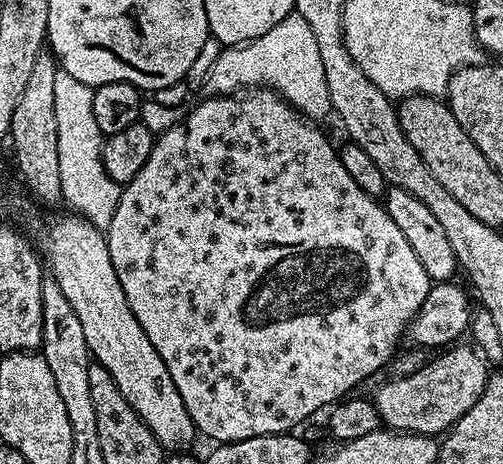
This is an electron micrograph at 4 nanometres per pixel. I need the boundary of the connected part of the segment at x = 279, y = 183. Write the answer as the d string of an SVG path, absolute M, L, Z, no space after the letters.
M260 86L248 90L242 90L232 96L209 96L202 104L194 106L190 112L182 115L181 121L171 130L160 133L153 141L151 158L143 162L143 170L131 178L129 184L124 185L119 198L119 206L115 206L115 218L111 218L111 226L105 232L105 241L111 254L111 266L115 266L115 274L119 277L119 286L123 286L123 294L127 294L127 306L131 306L131 314L139 318L139 326L143 326L143 334L151 338L151 346L163 358L167 366L167 374L171 374L171 382L175 382L175 390L183 398L183 406L187 406L187 414L193 420L193 425L197 427L198 433L202 437L210 436L213 442L218 445L225 443L239 442L240 439L256 438L259 435L279 435L281 433L292 433L297 427L296 424L304 422L308 416L313 416L317 411L328 409L338 403L342 398L348 397L352 388L359 382L363 382L369 374L375 373L389 360L393 359L399 352L397 343L401 340L401 335L406 335L407 329L412 325L415 314L419 306L423 306L423 298L427 298L431 287L431 281L427 270L423 270L419 258L415 258L415 250L411 250L411 245L407 243L407 238L399 231L399 226L391 222L391 214L387 214L384 203L378 197L367 194L351 174L347 174L347 169L343 166L338 149L333 148L333 144L320 132L318 125L314 121L304 117L301 113L287 103L278 92L271 88Z

